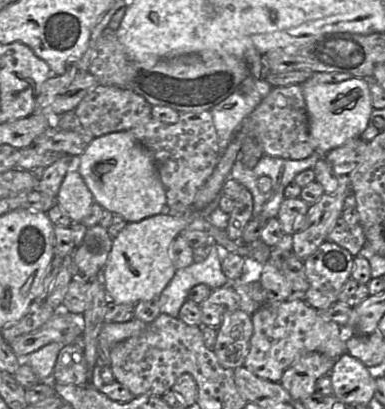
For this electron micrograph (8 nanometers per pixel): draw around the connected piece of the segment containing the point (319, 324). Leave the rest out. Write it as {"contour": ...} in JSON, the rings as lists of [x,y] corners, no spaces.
{"contour":[[[301,297],[262,304],[251,320],[253,333],[243,367],[271,382],[280,382],[285,370],[307,353],[317,352],[334,360],[346,353],[343,327],[323,320]]]}

